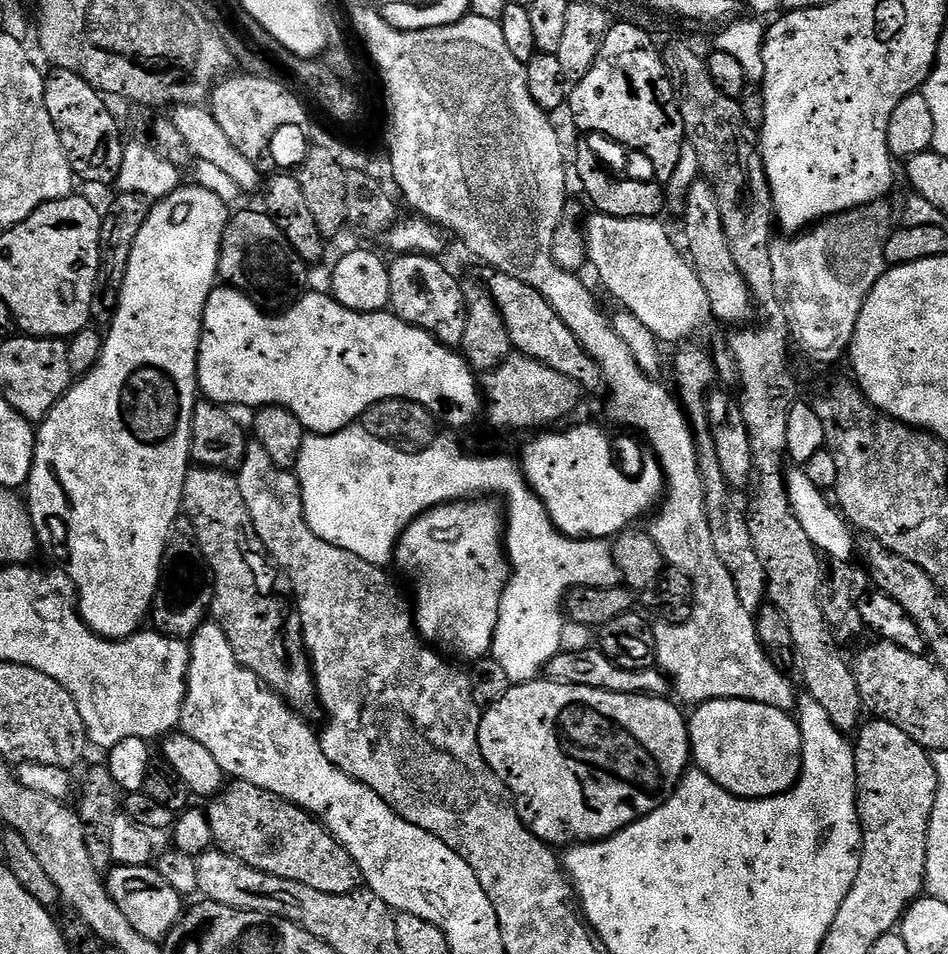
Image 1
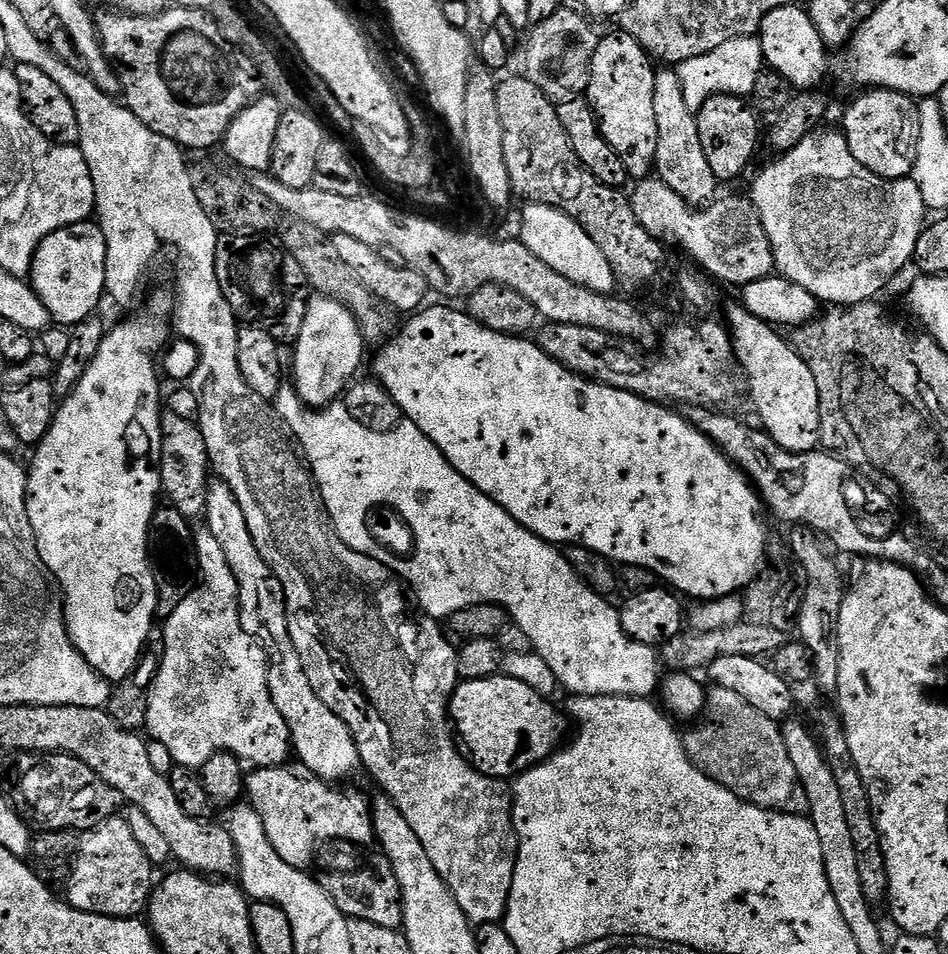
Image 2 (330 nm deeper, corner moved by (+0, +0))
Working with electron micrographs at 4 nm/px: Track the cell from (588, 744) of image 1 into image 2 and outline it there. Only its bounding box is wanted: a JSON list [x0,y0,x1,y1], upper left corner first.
[450,674,565,778]

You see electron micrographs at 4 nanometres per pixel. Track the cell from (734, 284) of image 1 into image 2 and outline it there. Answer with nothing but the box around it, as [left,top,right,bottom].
[654,66,718,206]

